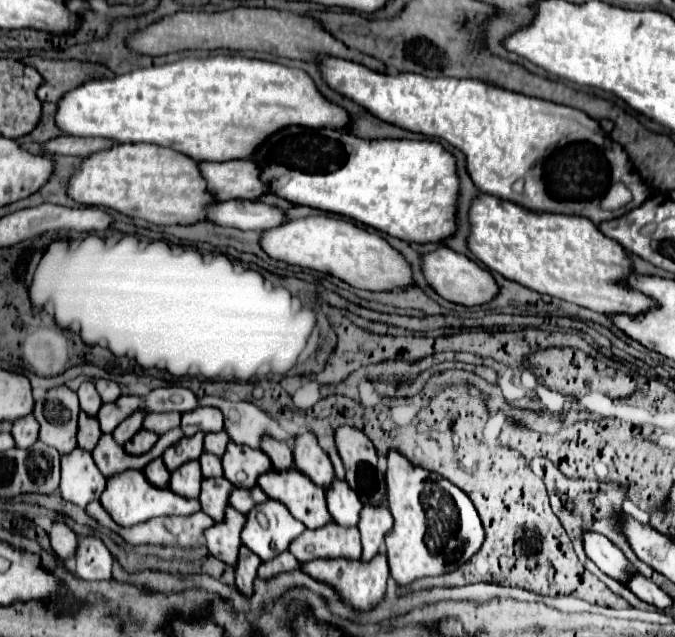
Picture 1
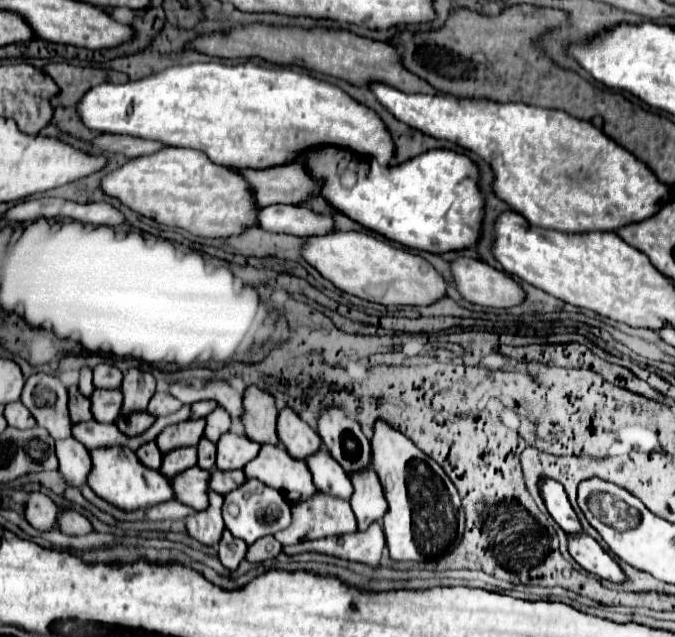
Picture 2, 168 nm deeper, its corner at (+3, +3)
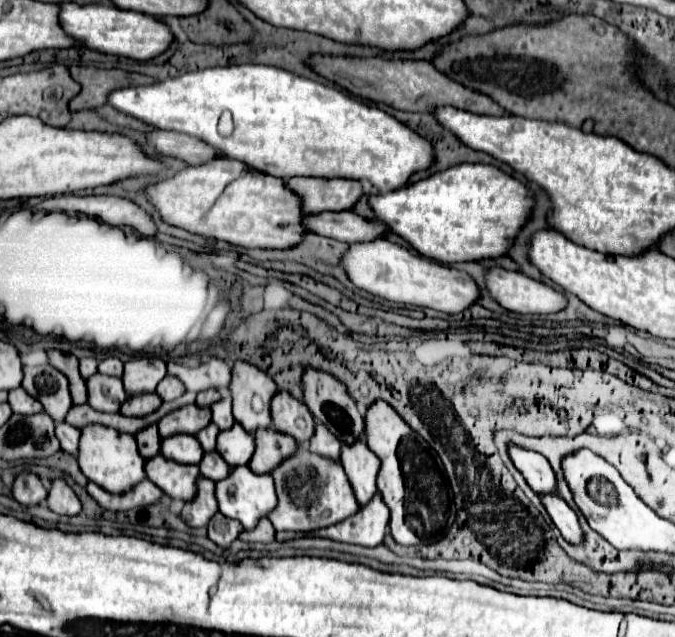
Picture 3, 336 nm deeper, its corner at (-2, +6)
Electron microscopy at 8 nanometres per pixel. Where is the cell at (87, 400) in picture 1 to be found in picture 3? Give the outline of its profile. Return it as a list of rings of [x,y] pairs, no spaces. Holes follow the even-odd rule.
[[[86,357],[86,359],[80,359],[80,375],[84,377],[84,379],[88,379],[88,377],[92,377],[98,369],[98,361],[94,359],[94,357]]]

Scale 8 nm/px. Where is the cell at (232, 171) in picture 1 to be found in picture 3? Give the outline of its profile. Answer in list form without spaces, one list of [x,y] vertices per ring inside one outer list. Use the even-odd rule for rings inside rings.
[[[290,177],[284,187],[298,195],[304,213],[348,211],[362,195],[360,181],[342,177]]]

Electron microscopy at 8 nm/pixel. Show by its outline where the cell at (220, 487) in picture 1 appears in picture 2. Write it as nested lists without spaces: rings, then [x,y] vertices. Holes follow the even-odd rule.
[[[193,466],[181,474],[175,474],[169,480],[175,500],[191,506],[193,510],[207,508],[207,490],[209,490],[207,478],[209,478],[209,472],[201,470],[199,466]]]

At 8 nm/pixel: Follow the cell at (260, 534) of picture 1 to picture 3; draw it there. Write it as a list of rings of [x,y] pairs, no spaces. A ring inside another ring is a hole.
[[[246,465],[234,467],[226,479],[216,483],[216,499],[218,499],[220,513],[230,519],[240,521],[242,527],[248,531],[254,529],[262,517],[268,517],[270,511],[274,511],[274,507],[278,503],[274,479],[270,475],[256,475]]]

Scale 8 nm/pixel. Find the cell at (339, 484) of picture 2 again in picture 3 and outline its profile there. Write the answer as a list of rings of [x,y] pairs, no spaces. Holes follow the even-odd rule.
[[[318,425],[314,437],[310,439],[310,451],[326,459],[340,461],[340,449],[342,449],[342,443],[330,431],[326,431],[324,425]]]

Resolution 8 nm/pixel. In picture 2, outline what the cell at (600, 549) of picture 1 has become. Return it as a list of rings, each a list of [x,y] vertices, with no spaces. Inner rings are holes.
[[[541,478],[539,480],[539,492],[541,492],[541,498],[547,506],[547,512],[565,532],[567,530],[583,530],[573,508],[571,508],[571,504],[569,504],[569,500],[567,500],[563,486],[559,486],[557,480]]]

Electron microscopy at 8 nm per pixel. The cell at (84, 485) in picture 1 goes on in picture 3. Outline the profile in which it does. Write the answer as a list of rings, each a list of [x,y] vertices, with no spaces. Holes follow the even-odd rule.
[[[58,423],[56,425],[56,437],[62,445],[62,451],[70,453],[70,455],[78,455],[78,443],[80,443],[80,431],[68,423]]]

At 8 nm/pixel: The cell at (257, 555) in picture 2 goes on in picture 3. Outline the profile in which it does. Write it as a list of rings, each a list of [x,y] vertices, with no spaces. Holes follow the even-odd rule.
[[[260,519],[256,529],[242,531],[240,539],[246,543],[272,543],[276,539],[276,531],[268,519]]]

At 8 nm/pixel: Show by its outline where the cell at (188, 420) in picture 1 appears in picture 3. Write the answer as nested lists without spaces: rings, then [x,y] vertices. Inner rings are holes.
[[[210,389],[210,391],[202,391],[202,393],[198,393],[196,405],[200,405],[200,407],[210,407],[210,405],[216,403],[216,401],[220,401],[220,393]]]

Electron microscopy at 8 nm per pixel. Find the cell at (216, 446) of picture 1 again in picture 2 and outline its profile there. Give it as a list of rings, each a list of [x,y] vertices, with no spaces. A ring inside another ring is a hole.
[[[217,406],[205,420],[207,420],[205,436],[207,436],[211,442],[217,442],[225,432],[229,432],[231,416],[229,416],[227,410],[223,410],[221,406]]]

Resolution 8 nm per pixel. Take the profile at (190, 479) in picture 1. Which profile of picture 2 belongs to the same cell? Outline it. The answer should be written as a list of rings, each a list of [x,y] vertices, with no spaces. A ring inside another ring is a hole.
[[[187,446],[187,448],[177,448],[177,450],[171,450],[171,452],[163,454],[163,464],[161,464],[159,470],[161,470],[163,476],[171,478],[177,472],[187,470],[195,464],[197,464],[197,448]]]

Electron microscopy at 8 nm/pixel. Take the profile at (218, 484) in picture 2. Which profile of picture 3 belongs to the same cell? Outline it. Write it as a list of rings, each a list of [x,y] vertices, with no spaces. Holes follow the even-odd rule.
[[[212,451],[212,453],[204,453],[204,459],[200,461],[198,467],[200,467],[202,477],[212,479],[212,481],[220,481],[220,479],[228,477],[228,473],[232,471],[230,465],[228,465],[216,451]]]

